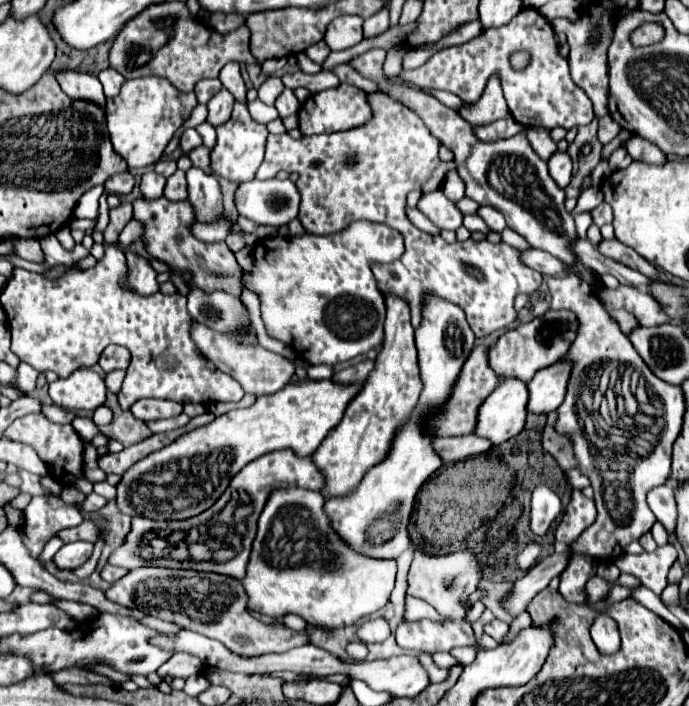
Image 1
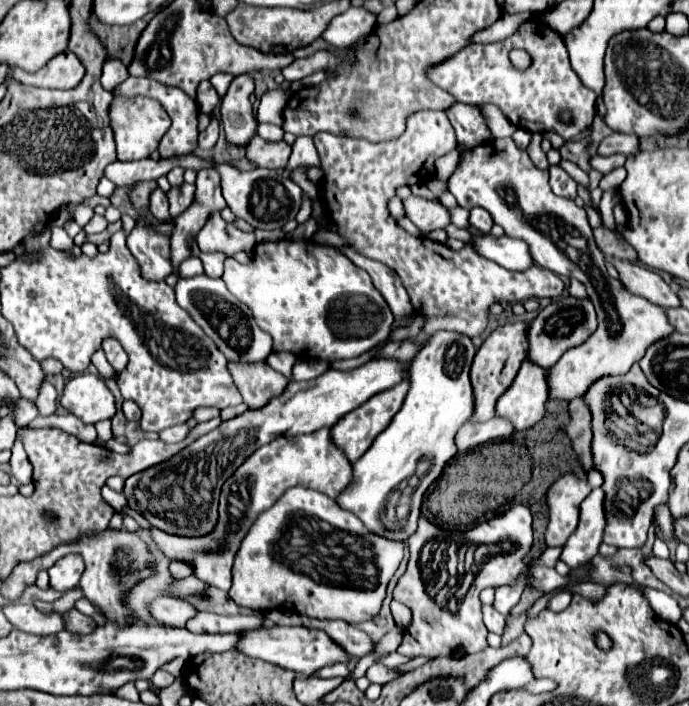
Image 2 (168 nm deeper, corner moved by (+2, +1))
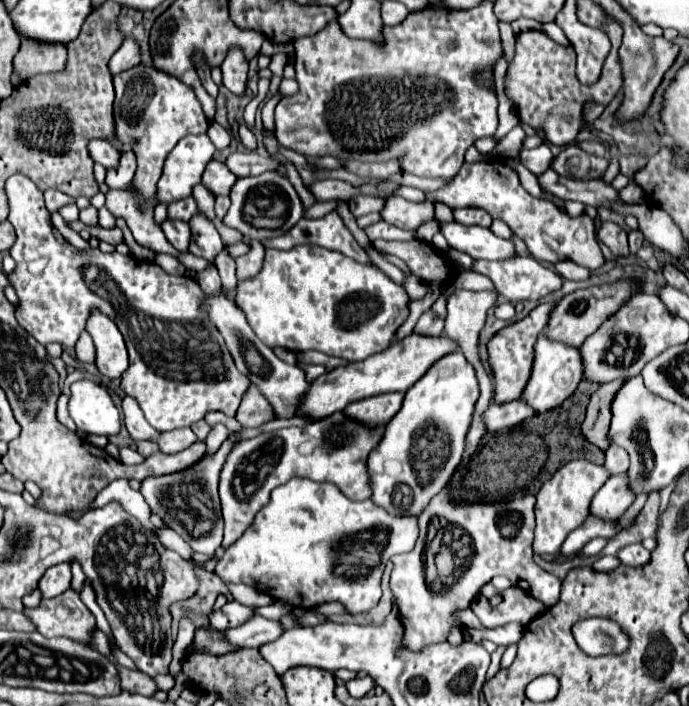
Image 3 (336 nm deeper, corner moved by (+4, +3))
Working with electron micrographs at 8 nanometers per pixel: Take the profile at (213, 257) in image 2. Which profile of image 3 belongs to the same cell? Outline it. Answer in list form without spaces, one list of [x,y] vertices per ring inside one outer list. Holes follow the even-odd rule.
[[[212,263],[204,271],[196,273],[196,281],[198,281],[200,289],[206,293],[218,293],[220,291],[220,275],[218,275],[216,265],[212,265]]]

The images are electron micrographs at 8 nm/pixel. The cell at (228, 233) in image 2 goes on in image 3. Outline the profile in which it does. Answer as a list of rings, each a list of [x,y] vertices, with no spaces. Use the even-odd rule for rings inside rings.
[[[222,249],[216,259],[214,259],[218,271],[220,271],[220,277],[222,277],[222,285],[228,289],[226,297],[232,299],[232,289],[234,289],[234,283],[236,283],[236,263],[234,259],[228,255],[226,249]]]

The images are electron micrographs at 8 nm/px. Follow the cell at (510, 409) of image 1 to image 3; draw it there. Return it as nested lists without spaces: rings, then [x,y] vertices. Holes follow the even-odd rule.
[[[540,335],[534,347],[534,363],[532,363],[530,379],[518,399],[524,401],[528,407],[532,407],[534,413],[548,413],[574,393],[580,379],[582,379],[582,361],[580,361],[578,349],[566,347],[562,343],[554,343],[544,335]]]

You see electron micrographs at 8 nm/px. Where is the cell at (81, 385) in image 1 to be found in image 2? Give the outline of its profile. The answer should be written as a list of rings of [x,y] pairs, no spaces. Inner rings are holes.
[[[90,373],[72,377],[64,387],[60,403],[80,421],[90,425],[112,419],[116,413],[112,391],[106,387],[102,377]]]

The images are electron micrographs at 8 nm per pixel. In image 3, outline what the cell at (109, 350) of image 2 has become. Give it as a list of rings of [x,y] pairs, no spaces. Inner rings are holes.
[[[92,311],[86,331],[94,339],[96,367],[100,369],[100,373],[110,379],[120,377],[128,369],[128,353],[116,323],[100,311]]]

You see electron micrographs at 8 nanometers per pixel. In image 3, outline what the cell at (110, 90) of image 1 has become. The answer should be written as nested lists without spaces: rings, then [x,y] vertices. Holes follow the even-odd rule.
[[[124,39],[122,47],[110,57],[108,69],[110,69],[112,75],[118,75],[122,71],[132,69],[138,63],[140,63],[140,47],[138,47],[138,43],[134,43],[134,39]]]

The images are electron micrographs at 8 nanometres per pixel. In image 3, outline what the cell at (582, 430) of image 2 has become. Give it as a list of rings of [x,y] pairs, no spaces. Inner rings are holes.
[[[624,379],[614,381],[614,383],[604,383],[592,393],[588,409],[586,409],[586,419],[580,427],[586,441],[596,445],[602,451],[608,449],[606,431],[610,425],[610,397],[614,397],[614,391],[618,391],[618,387],[622,383],[624,383]]]

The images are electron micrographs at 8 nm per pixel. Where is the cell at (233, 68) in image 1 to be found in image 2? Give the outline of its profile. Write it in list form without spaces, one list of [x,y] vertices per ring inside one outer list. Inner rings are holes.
[[[220,73],[220,75],[214,75],[214,77],[210,77],[210,83],[212,83],[212,87],[218,91],[218,95],[222,97],[224,93],[226,93],[226,89],[228,89],[228,85],[230,85],[230,81],[234,79],[234,75],[226,75],[226,73]]]

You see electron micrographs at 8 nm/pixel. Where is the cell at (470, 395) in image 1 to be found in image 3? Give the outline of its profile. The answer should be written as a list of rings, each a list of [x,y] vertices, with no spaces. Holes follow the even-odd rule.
[[[554,303],[538,305],[524,319],[500,329],[490,339],[490,343],[488,343],[488,365],[490,365],[494,381],[496,381],[492,403],[500,403],[502,405],[502,403],[518,399],[518,395],[522,393],[522,387],[526,385],[526,379],[530,377],[530,363],[532,363],[532,357],[534,357],[534,343],[536,343],[538,335],[546,327],[546,319],[548,319],[550,307],[554,307]]]

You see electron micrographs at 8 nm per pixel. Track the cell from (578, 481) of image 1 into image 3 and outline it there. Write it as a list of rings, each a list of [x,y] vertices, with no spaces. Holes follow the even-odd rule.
[[[610,445],[604,455],[606,455],[604,469],[606,469],[610,475],[618,475],[618,473],[622,473],[622,467],[628,467],[628,455],[626,455],[626,451],[624,451],[622,447]]]

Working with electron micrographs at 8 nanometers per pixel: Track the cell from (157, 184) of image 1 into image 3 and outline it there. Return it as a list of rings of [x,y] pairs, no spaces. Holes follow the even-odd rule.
[[[164,219],[162,221],[162,231],[166,235],[166,239],[178,249],[184,251],[188,249],[188,239],[190,239],[190,227],[188,223],[180,221],[180,219]]]

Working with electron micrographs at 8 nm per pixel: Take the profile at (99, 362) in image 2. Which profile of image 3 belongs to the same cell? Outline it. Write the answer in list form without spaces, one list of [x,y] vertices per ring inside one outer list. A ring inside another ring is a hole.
[[[82,331],[74,351],[76,351],[76,359],[82,361],[82,363],[92,365],[96,361],[96,347],[94,347],[94,343],[90,339],[90,333],[86,333],[86,331]]]

